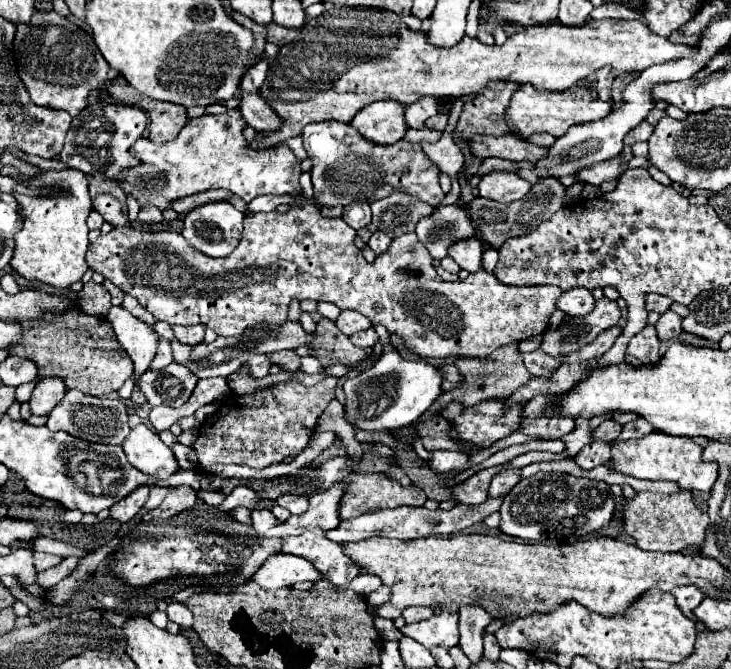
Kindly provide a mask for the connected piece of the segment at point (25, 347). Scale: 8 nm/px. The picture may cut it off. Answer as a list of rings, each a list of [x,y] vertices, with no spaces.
[[[74,309],[74,311],[66,311],[60,317],[46,315],[46,317],[36,319],[36,321],[24,321],[22,327],[24,327],[22,341],[12,345],[8,351],[12,355],[32,359],[38,365],[38,377],[52,377],[52,375],[62,377],[68,389],[78,389],[78,391],[88,393],[88,395],[108,395],[112,391],[118,391],[134,371],[134,361],[118,343],[110,323],[104,318],[88,315],[84,311]]]

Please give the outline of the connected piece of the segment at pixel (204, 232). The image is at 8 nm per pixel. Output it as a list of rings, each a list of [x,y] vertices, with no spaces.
[[[228,201],[206,203],[186,215],[182,235],[208,257],[226,257],[242,239],[242,219],[244,215]]]

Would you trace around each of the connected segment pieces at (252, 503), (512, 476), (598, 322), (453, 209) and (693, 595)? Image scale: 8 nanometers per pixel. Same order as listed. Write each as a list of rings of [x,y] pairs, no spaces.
[[[236,487],[236,489],[224,499],[224,503],[220,505],[220,511],[230,511],[230,509],[234,509],[234,507],[238,507],[238,505],[244,505],[244,507],[248,507],[248,509],[254,509],[254,507],[258,505],[258,501],[260,501],[260,497],[258,497],[258,493],[256,493],[254,489]]]
[[[502,469],[500,473],[494,475],[488,495],[490,497],[504,497],[516,483],[520,481],[520,471],[518,469]]]
[[[602,297],[596,303],[596,309],[586,317],[572,317],[560,329],[550,329],[542,337],[542,349],[552,355],[560,357],[562,353],[570,353],[586,343],[590,343],[600,331],[616,325],[620,319],[620,307],[616,301]]]
[[[454,203],[438,205],[428,217],[422,217],[416,223],[416,235],[434,259],[442,259],[448,255],[448,247],[452,243],[476,237],[476,229],[468,219],[466,209]]]
[[[696,585],[674,587],[674,589],[672,589],[672,595],[676,595],[676,603],[678,603],[678,607],[682,609],[682,613],[684,613],[686,617],[690,617],[690,619],[696,621],[696,617],[692,615],[692,609],[694,609],[696,605],[700,605],[700,601],[704,599],[704,593],[700,591],[700,587],[696,587]]]

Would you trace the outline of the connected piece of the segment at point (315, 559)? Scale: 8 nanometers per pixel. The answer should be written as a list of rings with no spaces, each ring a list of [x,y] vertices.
[[[304,533],[300,537],[288,535],[282,539],[282,551],[312,561],[312,565],[320,573],[324,573],[328,581],[336,587],[348,583],[360,573],[360,569],[352,567],[352,561],[342,553],[342,547],[338,543],[332,543],[330,539],[320,535],[312,533]]]

